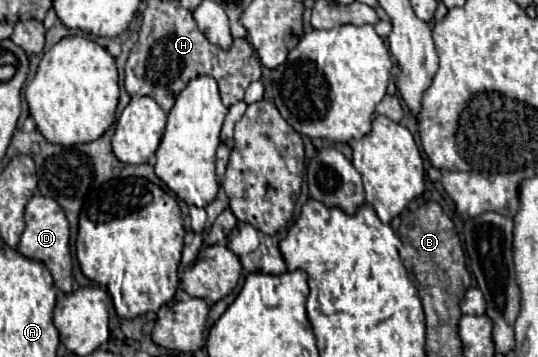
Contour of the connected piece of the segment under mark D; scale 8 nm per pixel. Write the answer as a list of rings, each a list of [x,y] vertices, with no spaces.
[[[35,195],[29,199],[29,203],[25,207],[25,223],[27,225],[25,225],[25,231],[21,235],[17,249],[29,259],[43,261],[47,265],[47,269],[51,271],[57,289],[63,293],[71,293],[73,265],[71,265],[71,251],[69,251],[69,221],[67,221],[61,205],[55,199]]]

